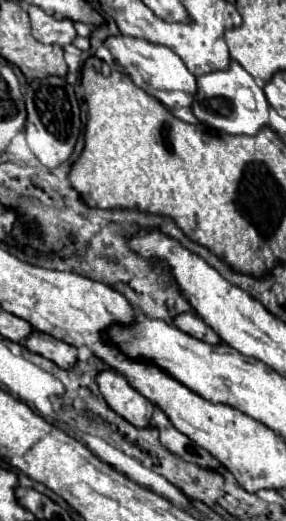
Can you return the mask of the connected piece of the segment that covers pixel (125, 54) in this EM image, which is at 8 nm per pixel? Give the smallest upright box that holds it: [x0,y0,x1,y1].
[104,36,196,108]

